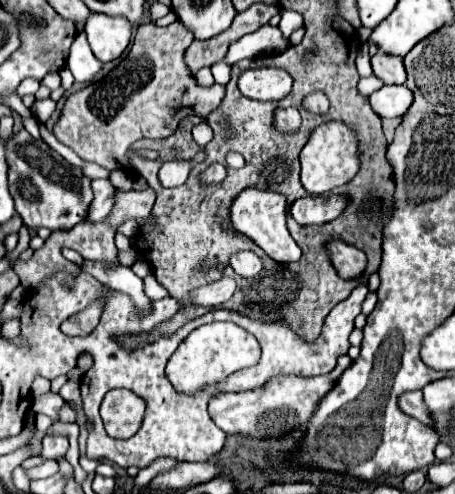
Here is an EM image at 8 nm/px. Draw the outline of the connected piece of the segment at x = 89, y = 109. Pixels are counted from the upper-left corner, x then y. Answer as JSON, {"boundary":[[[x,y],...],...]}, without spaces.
{"boundary":[[[179,20],[165,28],[153,22],[139,24],[133,46],[123,60],[103,80],[67,96],[61,116],[53,126],[55,138],[69,146],[81,160],[95,162],[111,172],[127,170],[127,150],[133,142],[141,138],[167,138],[185,116],[195,114],[202,121],[194,127],[194,140],[201,148],[205,147],[213,138],[206,117],[221,104],[223,86],[197,86],[183,62],[183,52],[191,42],[189,30]]]}

